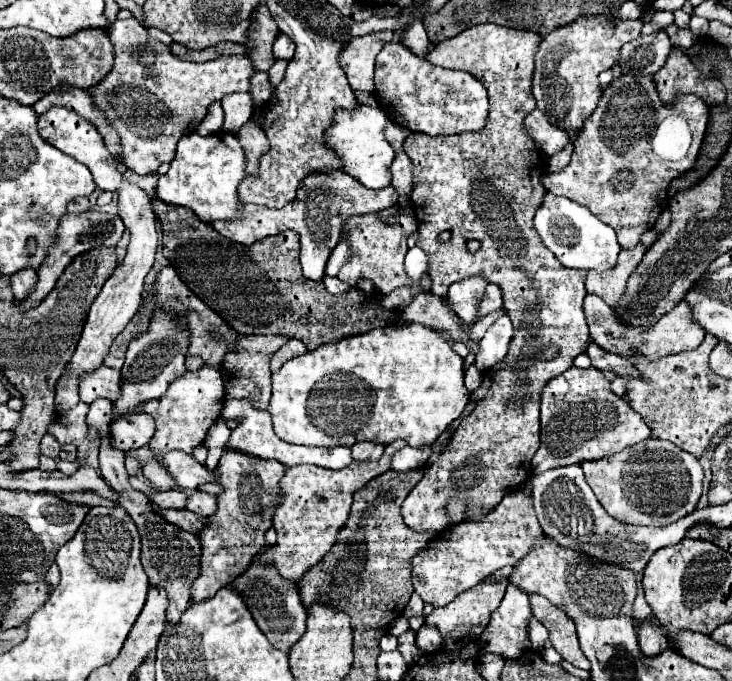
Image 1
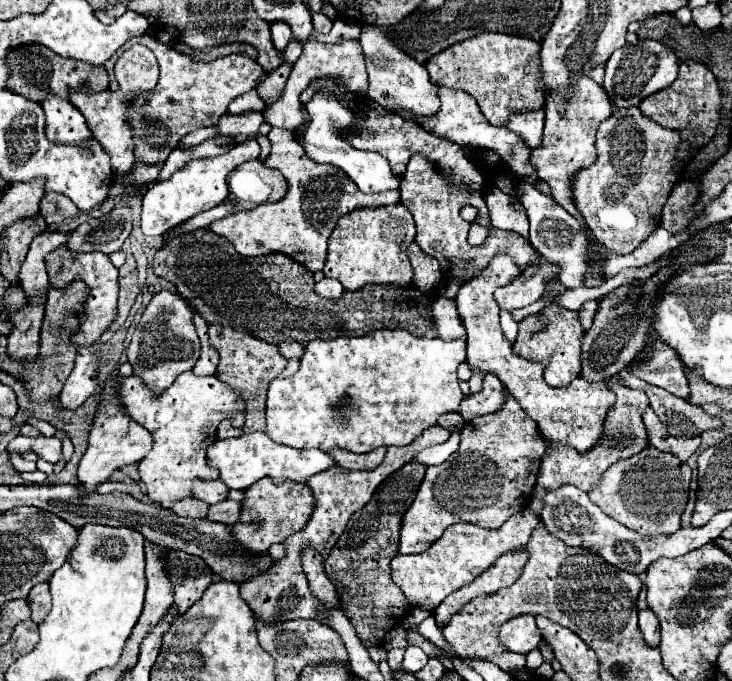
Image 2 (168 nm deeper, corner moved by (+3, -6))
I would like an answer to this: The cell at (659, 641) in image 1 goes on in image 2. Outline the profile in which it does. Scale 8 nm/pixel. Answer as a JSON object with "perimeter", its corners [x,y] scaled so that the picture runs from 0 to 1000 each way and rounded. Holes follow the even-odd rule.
{"perimeter":[[[881,894],[881,897],[873,897],[873,924],[878,930],[878,938],[887,950],[898,953],[900,950],[900,912],[898,906]]]}

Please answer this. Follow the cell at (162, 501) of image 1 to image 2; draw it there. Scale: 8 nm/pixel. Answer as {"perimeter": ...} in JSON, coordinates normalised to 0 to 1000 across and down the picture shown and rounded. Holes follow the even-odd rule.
{"perimeter":[[[255,730],[255,733],[247,733],[245,739],[239,739],[234,744],[234,750],[239,756],[247,756],[247,759],[261,759],[261,762],[277,762],[283,756],[283,747],[286,742],[277,739],[277,736],[269,736],[264,730]]]}

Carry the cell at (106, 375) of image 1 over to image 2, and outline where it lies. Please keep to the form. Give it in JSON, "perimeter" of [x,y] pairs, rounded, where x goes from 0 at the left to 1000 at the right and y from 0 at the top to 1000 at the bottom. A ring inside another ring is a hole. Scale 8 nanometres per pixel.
{"perimeter":[[[253,545],[247,548],[239,562],[225,571],[223,580],[209,583],[206,574],[198,571],[198,565],[184,554],[163,554],[163,559],[154,565],[160,586],[165,592],[165,598],[173,604],[173,609],[187,618],[190,624],[195,624],[206,639],[209,639],[209,659],[201,665],[198,674],[190,677],[190,703],[198,709],[201,715],[201,730],[209,739],[217,739],[220,744],[234,744],[239,736],[258,730],[261,727],[261,706],[266,700],[275,703],[299,703],[299,692],[288,689],[283,683],[283,656],[296,645],[296,624],[307,615],[307,612],[318,612],[318,624],[321,627],[332,627],[332,589],[307,565],[302,562],[294,551],[286,554],[269,554],[264,545]]]}

